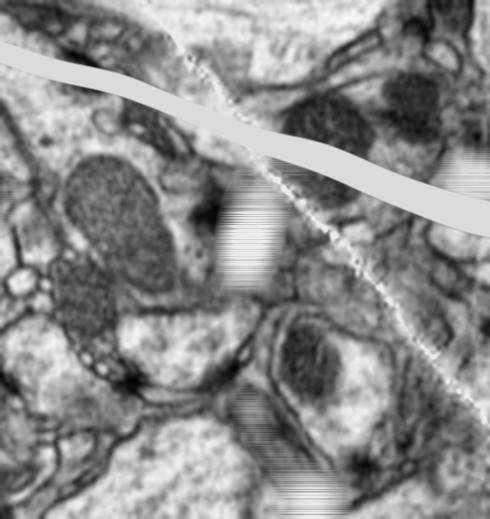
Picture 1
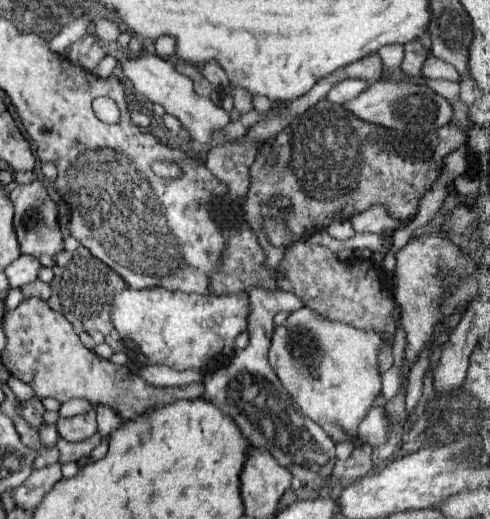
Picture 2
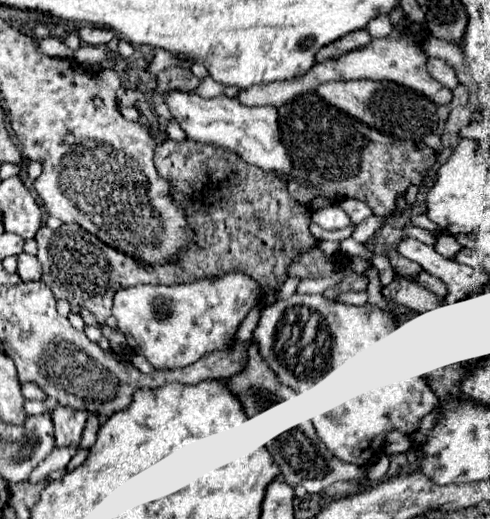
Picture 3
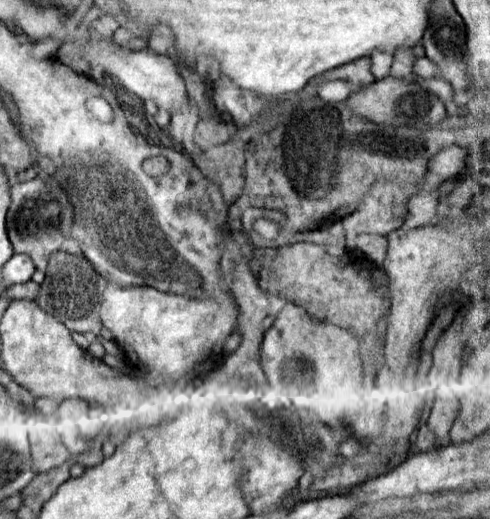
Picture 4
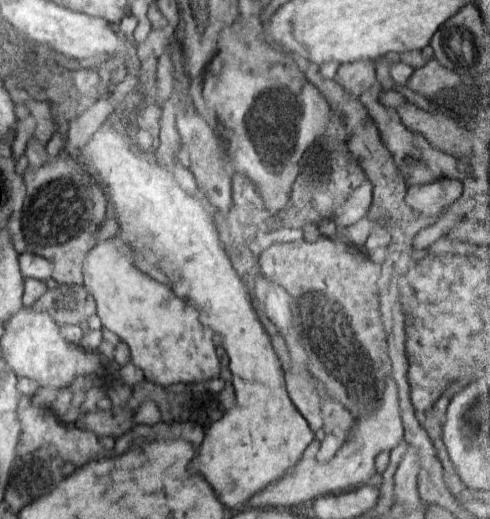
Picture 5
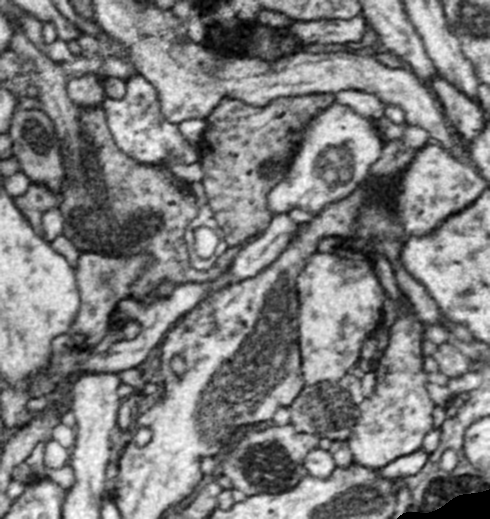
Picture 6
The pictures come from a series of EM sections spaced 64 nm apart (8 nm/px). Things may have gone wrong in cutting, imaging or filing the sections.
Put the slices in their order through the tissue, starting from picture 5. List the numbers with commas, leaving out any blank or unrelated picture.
5, 6, 4, 2, 1, 3

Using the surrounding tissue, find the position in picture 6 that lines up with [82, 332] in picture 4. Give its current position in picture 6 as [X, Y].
[362, 384]

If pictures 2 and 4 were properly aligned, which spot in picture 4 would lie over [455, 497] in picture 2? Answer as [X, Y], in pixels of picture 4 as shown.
[463, 497]

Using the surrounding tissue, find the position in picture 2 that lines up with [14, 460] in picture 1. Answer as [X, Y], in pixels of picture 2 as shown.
[14, 441]

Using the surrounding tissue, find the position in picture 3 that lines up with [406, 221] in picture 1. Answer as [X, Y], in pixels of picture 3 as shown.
[410, 202]

